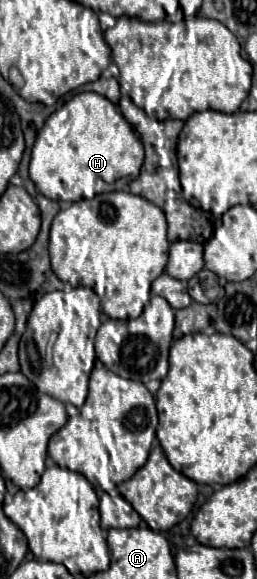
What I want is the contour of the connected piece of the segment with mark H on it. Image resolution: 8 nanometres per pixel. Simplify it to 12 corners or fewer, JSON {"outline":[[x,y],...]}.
{"outline":[[99,93],[35,139],[29,177],[53,201],[123,191],[143,143]]}

